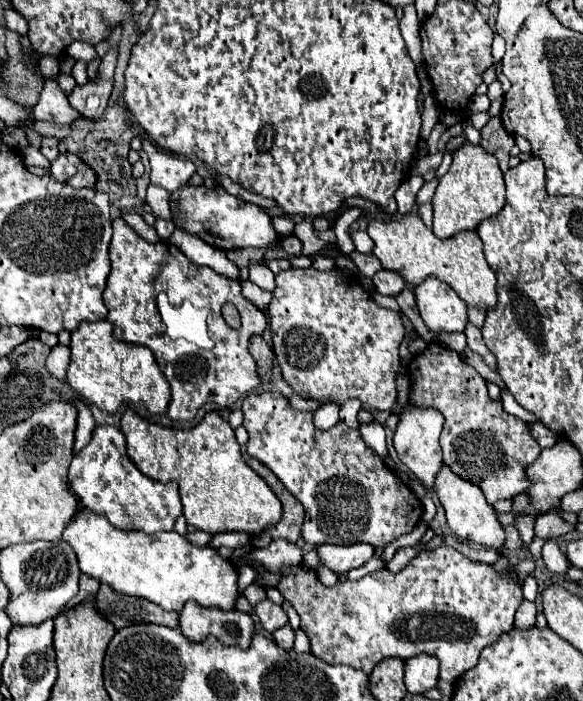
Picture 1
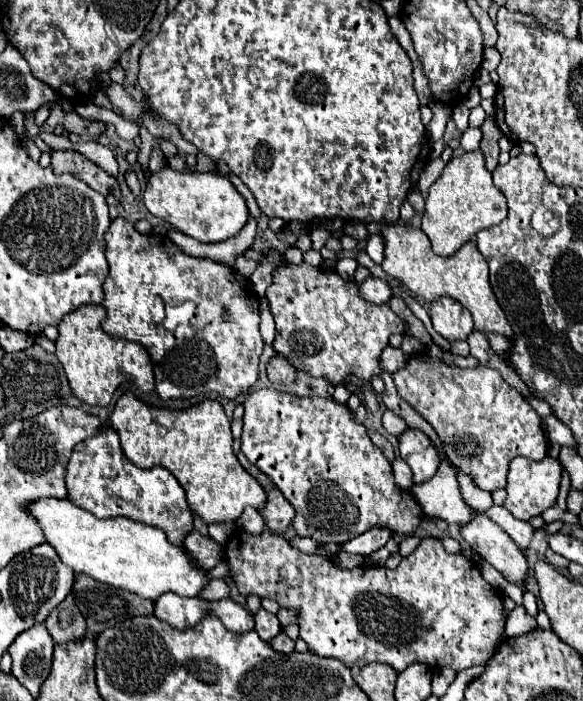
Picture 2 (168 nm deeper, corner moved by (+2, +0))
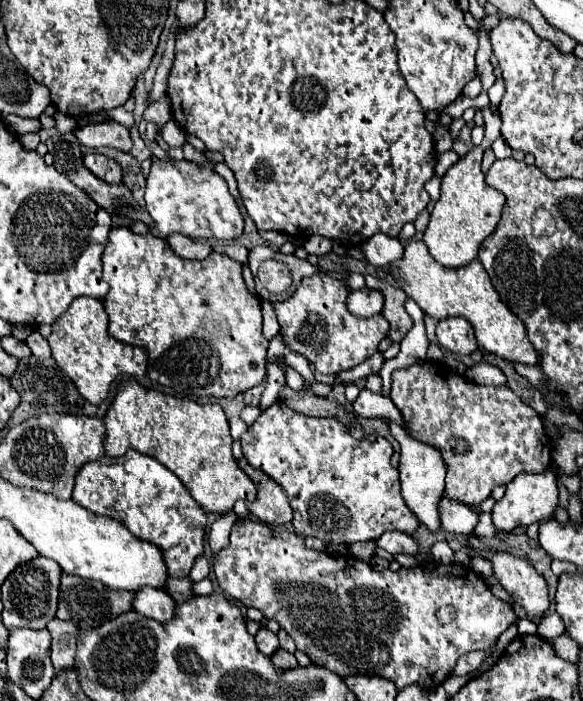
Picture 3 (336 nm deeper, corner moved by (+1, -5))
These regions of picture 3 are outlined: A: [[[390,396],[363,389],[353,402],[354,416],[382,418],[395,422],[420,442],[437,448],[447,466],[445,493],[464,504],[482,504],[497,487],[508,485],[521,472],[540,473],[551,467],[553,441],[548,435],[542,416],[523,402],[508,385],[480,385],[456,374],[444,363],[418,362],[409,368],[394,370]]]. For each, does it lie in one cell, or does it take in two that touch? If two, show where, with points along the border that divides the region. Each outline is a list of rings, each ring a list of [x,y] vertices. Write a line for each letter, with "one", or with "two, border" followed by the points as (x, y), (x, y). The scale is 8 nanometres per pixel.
A: two, border (389, 396), (391, 402), (401, 413), (405, 428)

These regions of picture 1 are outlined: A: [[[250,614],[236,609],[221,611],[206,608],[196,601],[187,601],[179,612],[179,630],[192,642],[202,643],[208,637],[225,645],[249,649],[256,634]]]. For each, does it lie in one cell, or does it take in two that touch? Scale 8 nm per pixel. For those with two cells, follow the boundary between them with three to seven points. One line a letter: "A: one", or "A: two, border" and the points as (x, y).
A: one

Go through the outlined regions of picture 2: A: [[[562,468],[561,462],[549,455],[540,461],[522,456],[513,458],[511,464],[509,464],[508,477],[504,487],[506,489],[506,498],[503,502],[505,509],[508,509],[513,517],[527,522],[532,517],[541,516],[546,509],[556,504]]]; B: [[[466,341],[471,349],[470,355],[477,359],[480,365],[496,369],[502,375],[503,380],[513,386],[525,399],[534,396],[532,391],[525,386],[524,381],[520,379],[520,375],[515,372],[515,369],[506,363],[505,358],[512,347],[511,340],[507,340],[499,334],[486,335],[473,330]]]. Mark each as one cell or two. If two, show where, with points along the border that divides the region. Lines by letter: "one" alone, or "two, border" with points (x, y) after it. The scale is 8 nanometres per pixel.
A: one
B: two, border (487, 335), (486, 339), (490, 347), (504, 359)

